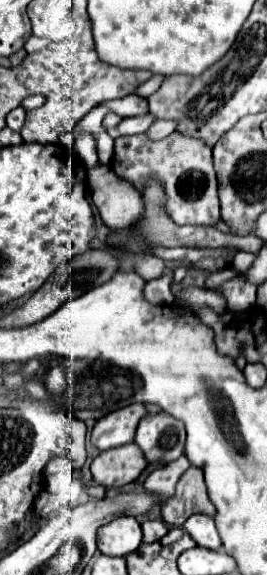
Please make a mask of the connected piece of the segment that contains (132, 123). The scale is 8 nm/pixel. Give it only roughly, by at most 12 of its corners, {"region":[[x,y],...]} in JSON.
{"region":[[152,114],[124,118],[110,128],[112,138],[142,134],[152,126]]}

